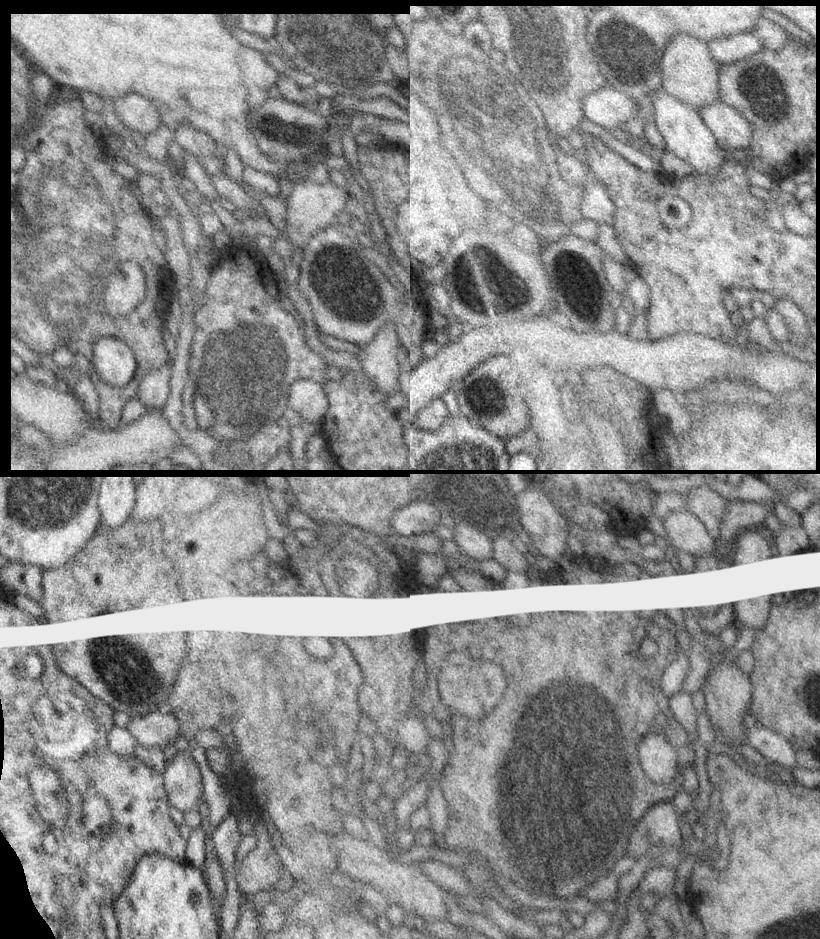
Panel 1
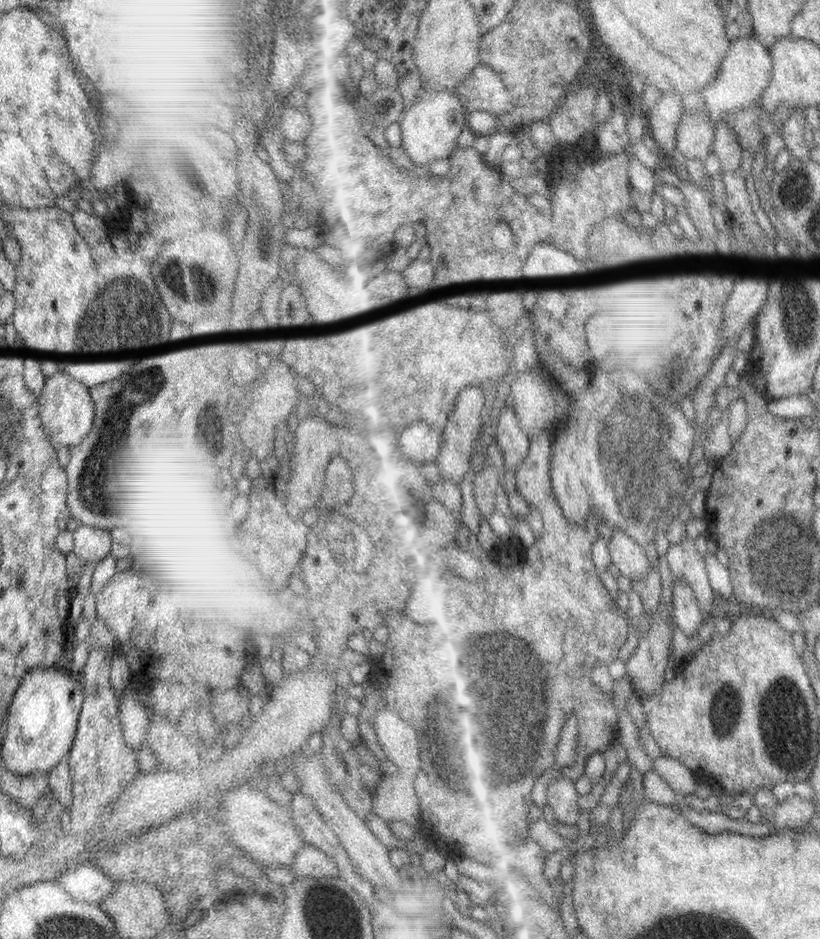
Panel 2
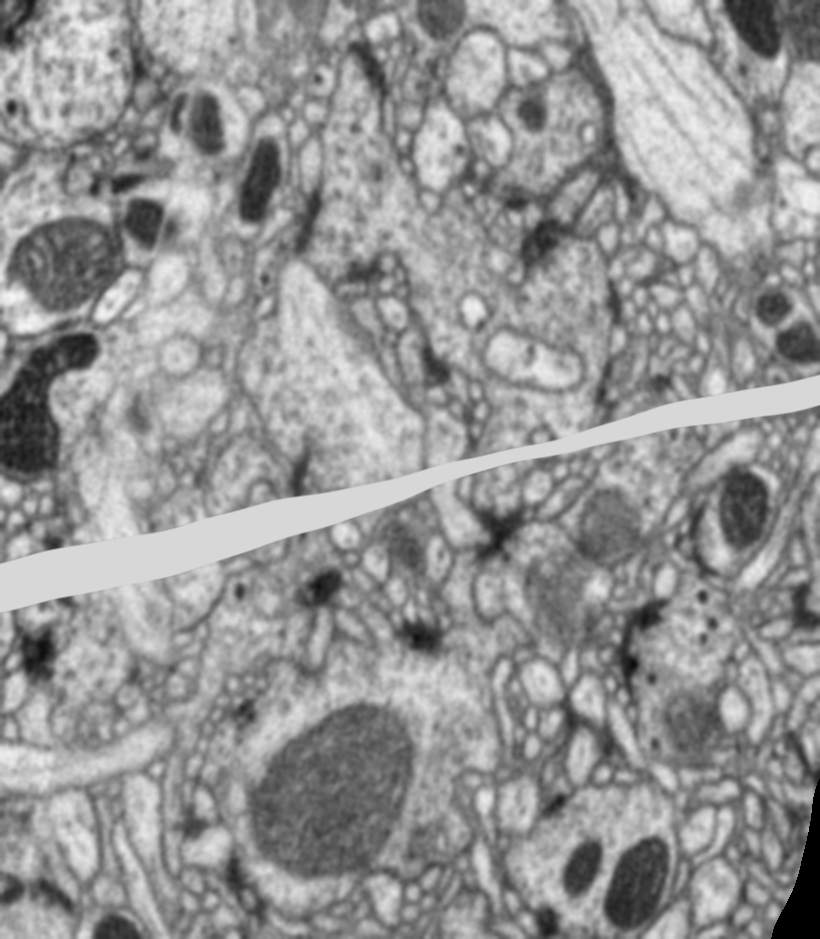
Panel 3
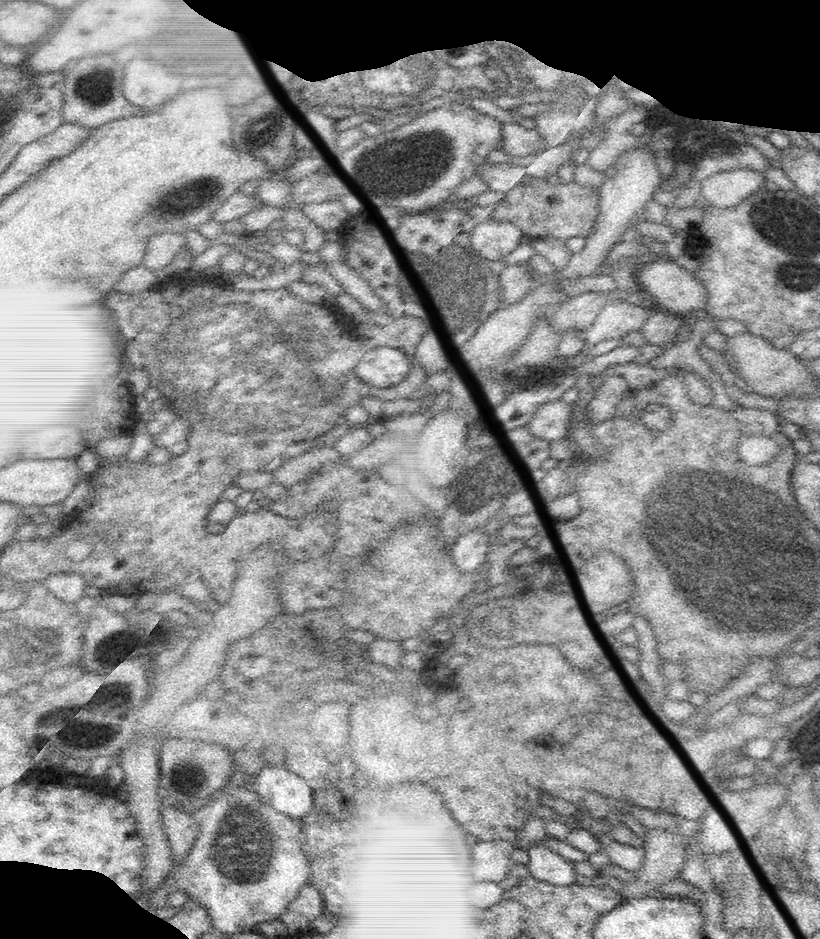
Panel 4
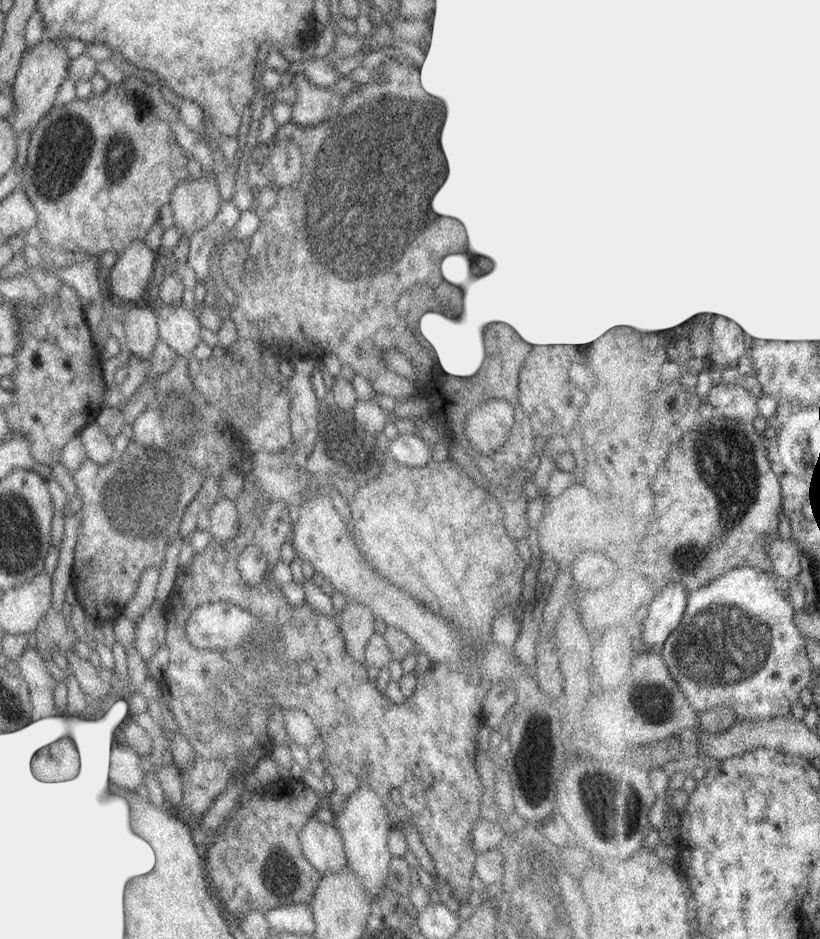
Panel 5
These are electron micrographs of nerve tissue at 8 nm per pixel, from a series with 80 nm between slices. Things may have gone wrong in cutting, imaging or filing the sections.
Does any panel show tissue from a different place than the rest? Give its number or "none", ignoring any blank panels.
none

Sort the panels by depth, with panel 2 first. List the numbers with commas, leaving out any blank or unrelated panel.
2, 3, 5, 1, 4

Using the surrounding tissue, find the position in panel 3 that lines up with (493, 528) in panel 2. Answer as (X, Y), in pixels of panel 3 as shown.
(400, 610)

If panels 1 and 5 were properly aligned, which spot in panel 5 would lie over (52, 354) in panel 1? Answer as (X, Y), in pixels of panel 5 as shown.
(305, 598)

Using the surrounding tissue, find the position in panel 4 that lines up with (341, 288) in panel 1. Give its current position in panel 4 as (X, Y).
(398, 171)

